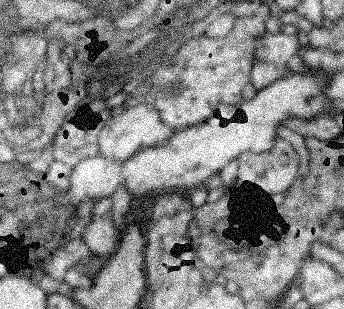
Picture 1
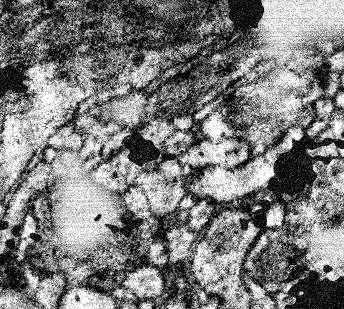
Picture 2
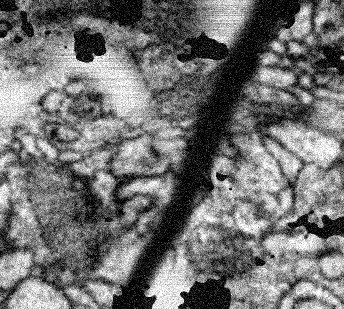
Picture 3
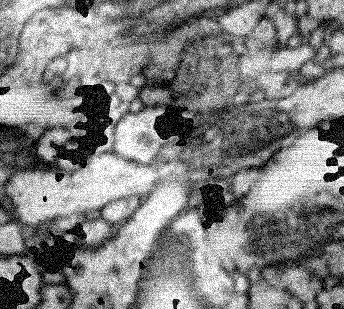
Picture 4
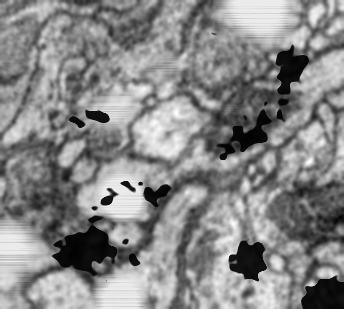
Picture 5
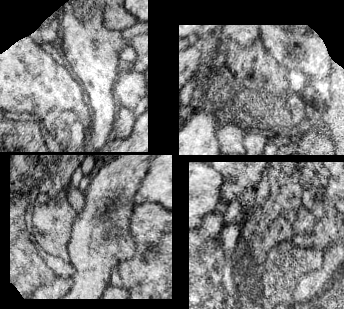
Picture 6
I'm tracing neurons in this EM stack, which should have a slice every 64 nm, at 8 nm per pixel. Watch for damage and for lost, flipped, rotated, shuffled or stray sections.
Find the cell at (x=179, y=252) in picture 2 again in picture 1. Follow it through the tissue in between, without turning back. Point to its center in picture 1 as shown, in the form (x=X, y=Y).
(x=101, y=238)

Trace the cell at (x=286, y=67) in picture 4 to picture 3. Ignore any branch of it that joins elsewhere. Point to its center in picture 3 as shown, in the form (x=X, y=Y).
(x=265, y=75)

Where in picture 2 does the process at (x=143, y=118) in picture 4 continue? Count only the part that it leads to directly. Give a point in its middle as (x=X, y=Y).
(x=232, y=153)

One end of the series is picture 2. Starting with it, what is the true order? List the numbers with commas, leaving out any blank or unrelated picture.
2, 3, 1, 6, 5, 4

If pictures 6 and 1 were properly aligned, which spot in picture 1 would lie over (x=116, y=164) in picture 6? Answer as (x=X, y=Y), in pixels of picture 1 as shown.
(x=166, y=181)

